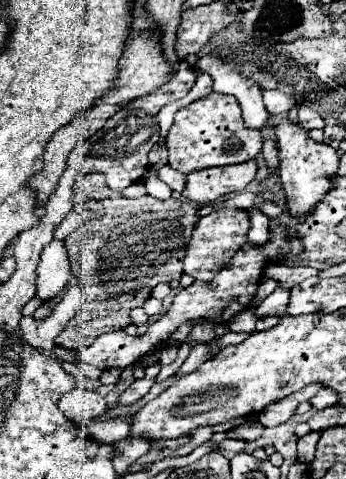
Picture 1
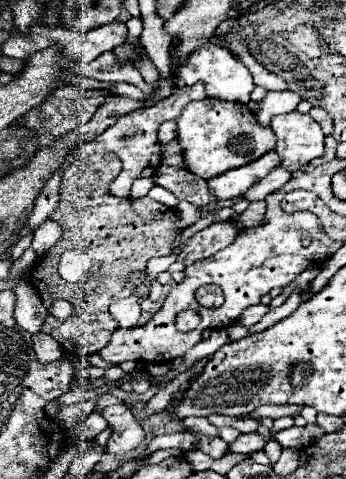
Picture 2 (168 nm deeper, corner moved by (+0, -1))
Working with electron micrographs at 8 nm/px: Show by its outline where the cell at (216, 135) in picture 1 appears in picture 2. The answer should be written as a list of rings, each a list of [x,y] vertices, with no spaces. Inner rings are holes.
[[[203,98],[189,102],[183,112],[175,118],[177,122],[177,140],[183,148],[181,158],[189,172],[199,178],[213,178],[227,170],[245,166],[265,152],[275,148],[275,134],[271,128],[263,128],[255,114],[239,102],[225,102],[217,98]]]

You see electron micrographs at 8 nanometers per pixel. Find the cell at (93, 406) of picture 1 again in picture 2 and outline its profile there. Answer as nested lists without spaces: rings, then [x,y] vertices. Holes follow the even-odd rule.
[[[123,404],[105,406],[101,410],[101,416],[109,422],[109,426],[113,430],[113,434],[107,442],[107,452],[111,456],[131,454],[139,444],[143,444],[145,432],[127,406],[123,406]]]

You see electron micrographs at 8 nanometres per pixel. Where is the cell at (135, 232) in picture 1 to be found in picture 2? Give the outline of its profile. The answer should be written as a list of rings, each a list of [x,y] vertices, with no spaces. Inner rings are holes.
[[[105,152],[77,158],[71,166],[63,170],[59,208],[53,214],[53,220],[57,220],[63,226],[63,238],[33,264],[33,278],[29,278],[29,282],[33,282],[33,286],[39,290],[45,308],[51,308],[51,304],[57,298],[63,298],[73,306],[73,314],[67,320],[57,320],[55,316],[49,314],[41,326],[41,332],[49,334],[51,330],[51,336],[63,346],[67,354],[73,356],[91,356],[111,340],[111,334],[117,330],[117,322],[109,314],[109,302],[113,300],[113,296],[127,286],[129,276],[135,270],[145,270],[149,258],[169,256],[175,248],[175,242],[179,240],[177,234],[179,216],[173,208],[167,208],[147,196],[137,200],[133,198],[121,200],[109,192],[103,192],[109,190],[111,182],[117,178],[119,172],[121,172],[121,160]]]

